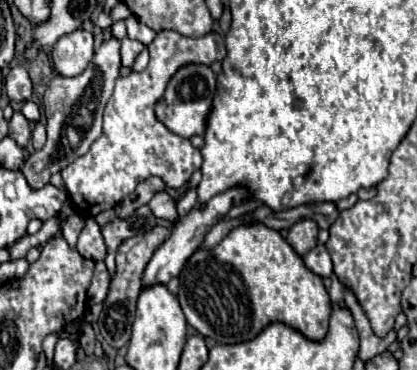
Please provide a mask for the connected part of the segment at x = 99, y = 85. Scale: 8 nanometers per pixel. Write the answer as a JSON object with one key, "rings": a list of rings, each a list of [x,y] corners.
{"rings":[[[111,37],[101,43],[95,51],[93,61],[87,69],[77,77],[55,77],[43,97],[45,115],[47,115],[47,143],[43,149],[35,151],[23,165],[21,173],[25,175],[31,189],[43,189],[49,185],[53,173],[61,173],[67,165],[71,165],[77,157],[87,153],[93,141],[101,133],[101,115],[105,103],[113,93],[115,79],[121,69],[121,41]]]}

